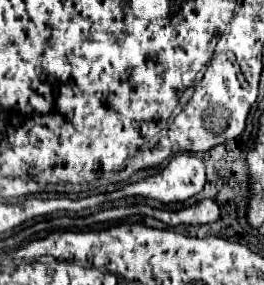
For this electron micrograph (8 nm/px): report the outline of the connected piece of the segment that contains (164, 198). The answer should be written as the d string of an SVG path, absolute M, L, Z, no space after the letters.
M175 155L155 175L117 189L119 195L141 195L165 205L187 201L205 185L205 165L195 155Z

